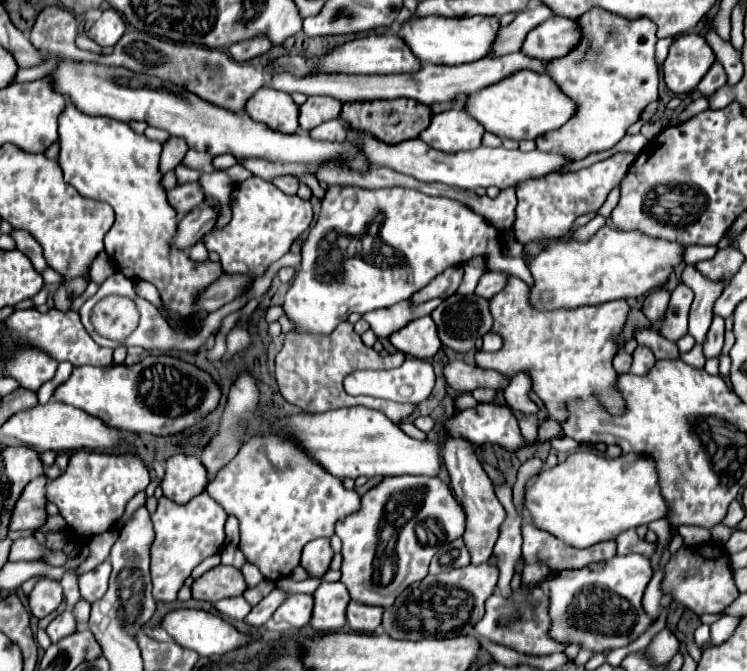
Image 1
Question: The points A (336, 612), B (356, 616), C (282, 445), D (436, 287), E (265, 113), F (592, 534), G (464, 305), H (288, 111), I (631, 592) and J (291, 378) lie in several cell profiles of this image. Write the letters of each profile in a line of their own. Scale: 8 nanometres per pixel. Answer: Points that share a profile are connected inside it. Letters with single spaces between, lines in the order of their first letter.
A
B
C
D
E H
F
G
I
J

